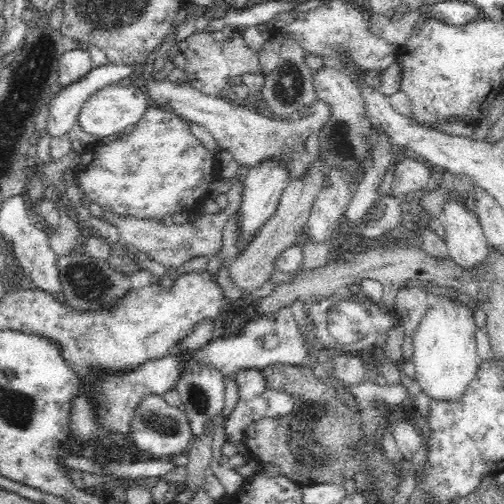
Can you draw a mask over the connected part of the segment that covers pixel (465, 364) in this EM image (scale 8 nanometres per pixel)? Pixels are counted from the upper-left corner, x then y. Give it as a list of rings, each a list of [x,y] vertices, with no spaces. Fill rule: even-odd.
[[[444,295],[438,297],[437,302],[426,310],[412,337],[414,382],[419,384],[431,400],[452,402],[460,400],[479,367],[475,340],[477,326],[471,311],[472,304],[464,304]]]

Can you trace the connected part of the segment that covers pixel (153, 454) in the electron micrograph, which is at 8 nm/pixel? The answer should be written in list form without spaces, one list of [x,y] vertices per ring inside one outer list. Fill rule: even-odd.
[[[150,394],[142,398],[138,405],[131,415],[129,435],[134,439],[134,444],[141,454],[152,459],[166,459],[168,456],[187,452],[194,434],[184,411],[168,404],[160,394]]]

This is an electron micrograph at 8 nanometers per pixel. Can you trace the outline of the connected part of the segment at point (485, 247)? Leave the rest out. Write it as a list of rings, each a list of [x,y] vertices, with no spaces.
[[[451,199],[442,212],[445,214],[445,243],[448,245],[449,258],[466,271],[480,267],[487,260],[491,246],[476,219],[477,215],[468,210],[464,200],[460,199]]]

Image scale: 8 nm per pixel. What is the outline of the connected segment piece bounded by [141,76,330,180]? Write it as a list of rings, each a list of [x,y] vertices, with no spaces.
[[[148,76],[141,89],[148,92],[148,96],[158,106],[164,105],[164,108],[171,110],[189,123],[196,122],[207,128],[212,137],[216,139],[218,147],[224,150],[224,156],[233,158],[240,166],[250,169],[264,162],[279,160],[289,169],[290,180],[304,176],[306,170],[310,168],[312,162],[307,156],[307,139],[311,134],[320,131],[330,118],[330,106],[320,99],[310,107],[305,117],[296,120],[274,120],[249,108],[246,103],[234,100],[229,94],[216,97],[206,95],[187,86],[184,81],[155,80]]]

